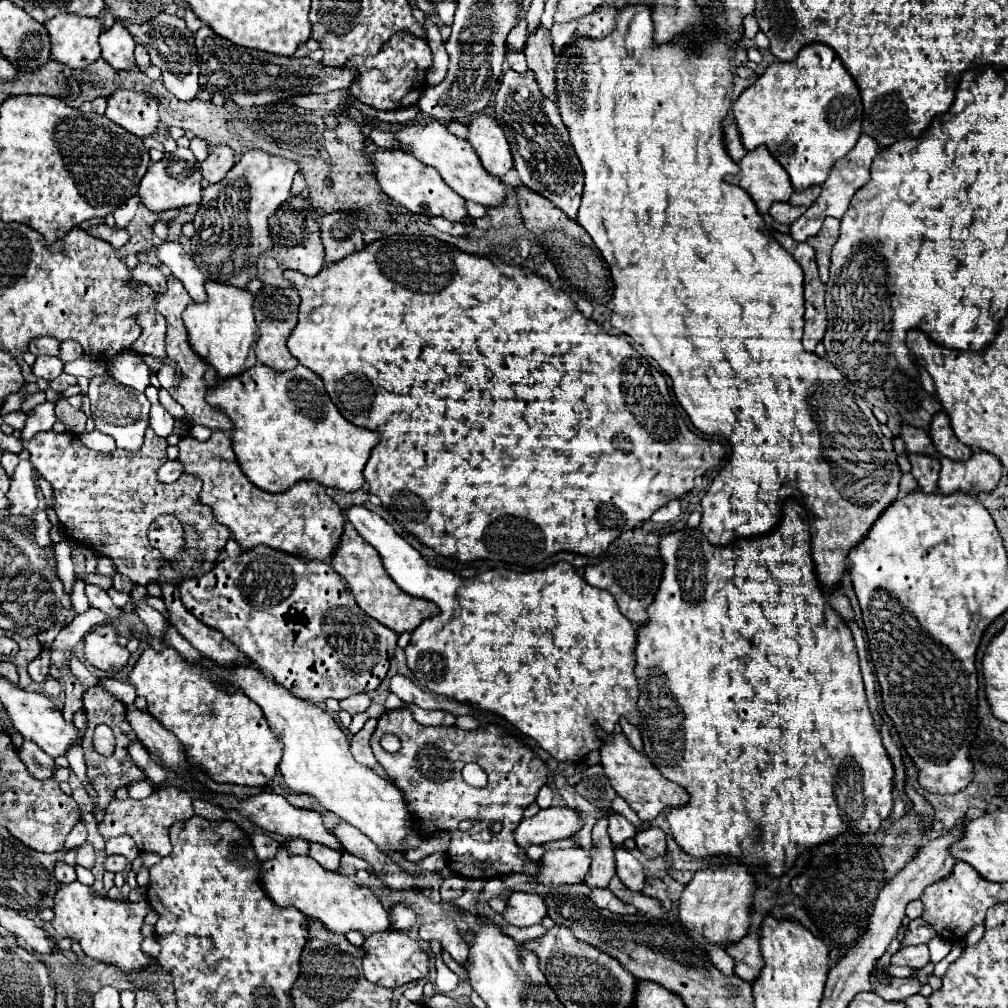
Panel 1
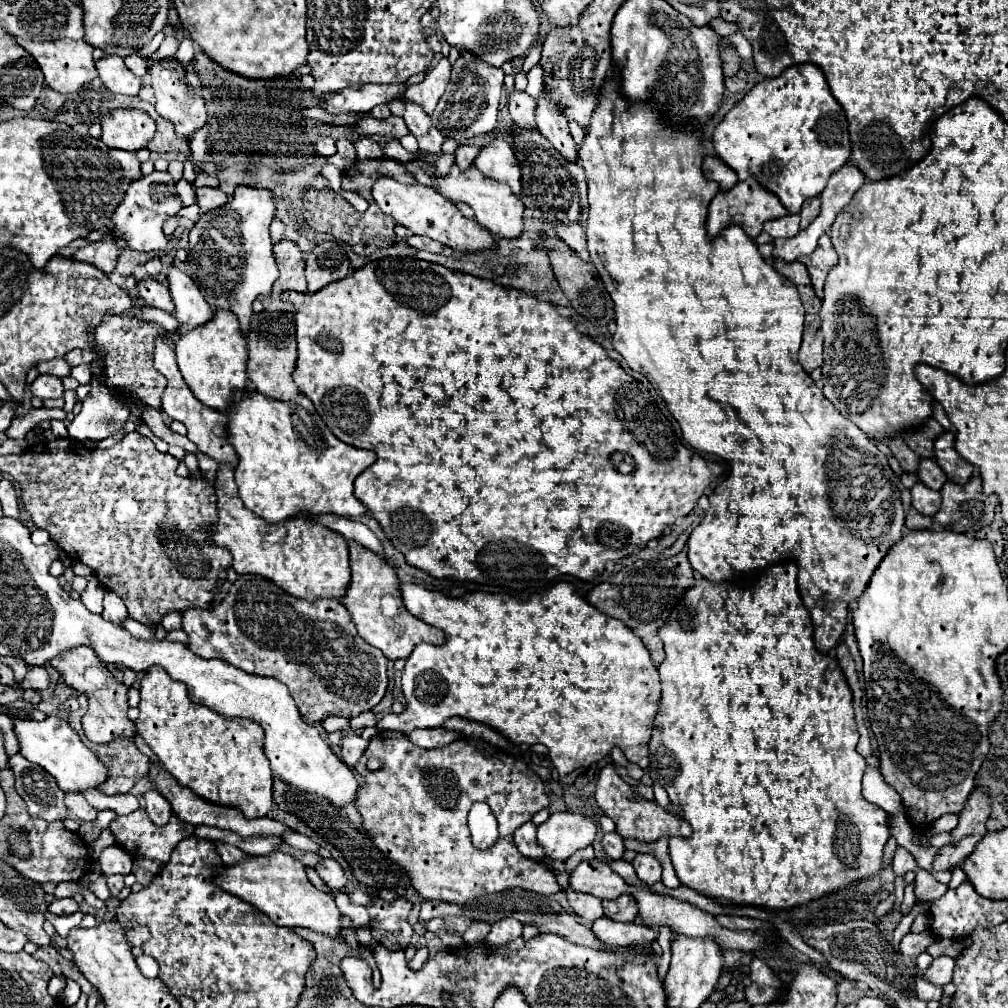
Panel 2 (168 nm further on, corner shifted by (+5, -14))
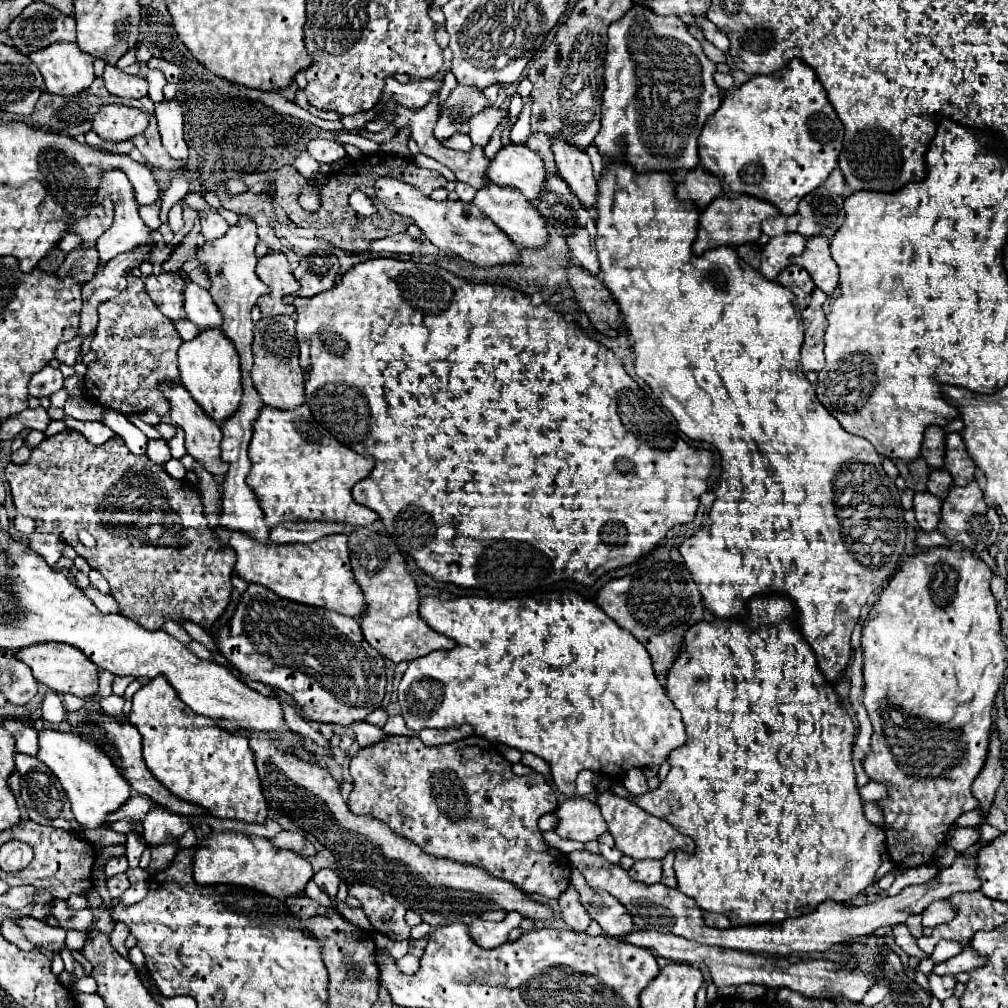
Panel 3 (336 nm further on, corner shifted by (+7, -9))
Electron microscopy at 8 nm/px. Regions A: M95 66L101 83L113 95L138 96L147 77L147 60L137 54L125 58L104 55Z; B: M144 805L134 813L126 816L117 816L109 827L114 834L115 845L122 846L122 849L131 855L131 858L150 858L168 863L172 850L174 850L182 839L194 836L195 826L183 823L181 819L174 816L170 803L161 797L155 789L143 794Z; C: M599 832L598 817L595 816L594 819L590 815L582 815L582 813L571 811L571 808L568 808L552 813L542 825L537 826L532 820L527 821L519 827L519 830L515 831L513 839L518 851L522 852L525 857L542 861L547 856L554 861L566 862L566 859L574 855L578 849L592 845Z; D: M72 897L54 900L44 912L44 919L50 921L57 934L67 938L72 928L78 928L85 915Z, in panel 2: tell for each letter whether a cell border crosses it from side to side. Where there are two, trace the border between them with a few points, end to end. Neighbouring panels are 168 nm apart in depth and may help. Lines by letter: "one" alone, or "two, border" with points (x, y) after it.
A: two, border (124, 58), (124, 63), (135, 74), (144, 79)
B: two, border (143, 805), (147, 816), (158, 825), (164, 825), (172, 814)
C: two, border (537, 826), (536, 840), (546, 855)
D: two, border (47, 910), (58, 915), (67, 915), (78, 910)

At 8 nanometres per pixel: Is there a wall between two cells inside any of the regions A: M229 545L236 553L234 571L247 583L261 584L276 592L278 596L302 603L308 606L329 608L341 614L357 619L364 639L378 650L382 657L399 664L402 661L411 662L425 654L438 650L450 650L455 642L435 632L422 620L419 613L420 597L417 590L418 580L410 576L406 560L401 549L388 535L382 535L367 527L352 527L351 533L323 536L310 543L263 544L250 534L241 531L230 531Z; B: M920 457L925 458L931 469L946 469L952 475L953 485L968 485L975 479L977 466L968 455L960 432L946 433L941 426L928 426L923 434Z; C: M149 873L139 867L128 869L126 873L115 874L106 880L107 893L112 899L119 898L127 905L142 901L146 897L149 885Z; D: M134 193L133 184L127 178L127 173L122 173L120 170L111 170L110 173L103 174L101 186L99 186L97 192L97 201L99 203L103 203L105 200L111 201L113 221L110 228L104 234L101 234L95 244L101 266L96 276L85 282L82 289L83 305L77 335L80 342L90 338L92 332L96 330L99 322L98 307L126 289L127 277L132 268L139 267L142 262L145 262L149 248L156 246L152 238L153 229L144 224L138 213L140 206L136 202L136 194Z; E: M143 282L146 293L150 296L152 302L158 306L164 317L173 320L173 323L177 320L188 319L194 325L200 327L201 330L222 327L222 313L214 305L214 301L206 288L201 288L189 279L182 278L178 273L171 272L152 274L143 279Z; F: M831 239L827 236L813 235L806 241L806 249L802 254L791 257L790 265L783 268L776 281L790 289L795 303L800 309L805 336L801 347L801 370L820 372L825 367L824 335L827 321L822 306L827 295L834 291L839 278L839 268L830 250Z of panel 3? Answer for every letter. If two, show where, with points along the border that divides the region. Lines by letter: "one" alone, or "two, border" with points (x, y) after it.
A: two, border (348, 535), (346, 544), (351, 571), (365, 600), (364, 611), (358, 620)
B: two, border (946, 433), (944, 436), (943, 467)
C: two, border (126, 873), (129, 885), (119, 898)
D: two, border (148, 248), (129, 249), (101, 265)
E: two, border (185, 279), (182, 285), (182, 308), (186, 318)
F: two, border (791, 263), (801, 265), (807, 271), (813, 283), (827, 294)

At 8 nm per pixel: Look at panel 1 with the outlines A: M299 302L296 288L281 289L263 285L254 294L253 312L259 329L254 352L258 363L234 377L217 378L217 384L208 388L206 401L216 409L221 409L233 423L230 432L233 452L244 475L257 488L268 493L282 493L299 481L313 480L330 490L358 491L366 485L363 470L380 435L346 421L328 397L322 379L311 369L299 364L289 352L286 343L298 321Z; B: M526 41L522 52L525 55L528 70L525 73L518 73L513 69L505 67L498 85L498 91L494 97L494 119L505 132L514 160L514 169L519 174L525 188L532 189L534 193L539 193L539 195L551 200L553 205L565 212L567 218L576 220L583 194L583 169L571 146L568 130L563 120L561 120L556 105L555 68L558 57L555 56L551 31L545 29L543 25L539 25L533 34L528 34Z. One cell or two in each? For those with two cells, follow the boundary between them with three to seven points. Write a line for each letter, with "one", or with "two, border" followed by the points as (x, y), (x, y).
A: two, border (258, 362), (267, 364), (275, 371), (287, 371), (298, 364)
B: two, border (528, 70), (532, 72), (544, 95), (555, 102)

